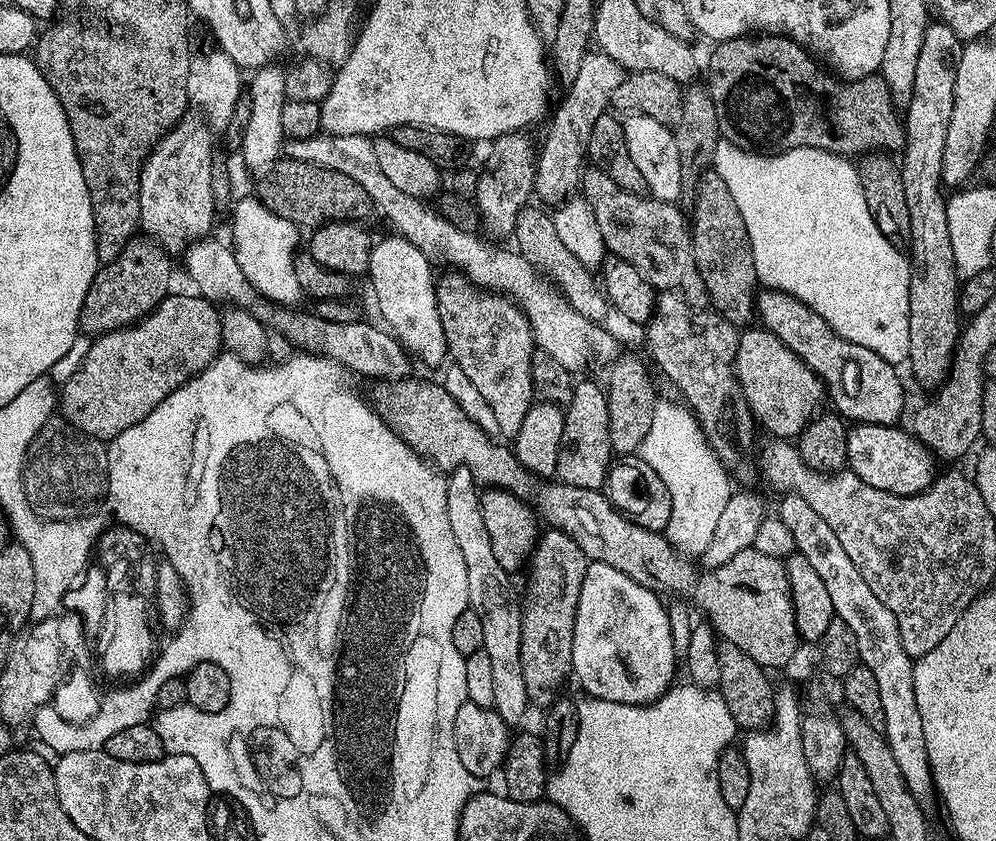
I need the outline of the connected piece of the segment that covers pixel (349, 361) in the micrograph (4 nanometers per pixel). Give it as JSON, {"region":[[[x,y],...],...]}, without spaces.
{"region":[[[193,239],[182,252],[188,276],[196,283],[195,291],[205,300],[213,302],[221,302],[220,300],[222,300],[224,302],[221,303],[225,305],[244,308],[247,312],[251,312],[252,317],[260,321],[261,324],[271,325],[273,329],[276,327],[284,336],[292,335],[293,342],[300,347],[297,349],[317,356],[329,356],[330,359],[343,364],[351,373],[358,372],[362,376],[378,376],[376,378],[382,382],[403,380],[409,375],[410,357],[391,332],[383,327],[380,329],[375,328],[372,324],[367,324],[367,319],[364,318],[358,322],[335,324],[334,322],[326,322],[309,311],[308,313],[292,313],[288,309],[291,307],[288,306],[273,307],[256,291],[255,286],[246,278],[246,274],[242,274],[236,261],[235,251],[227,243],[224,245],[222,241],[212,239]]]}

